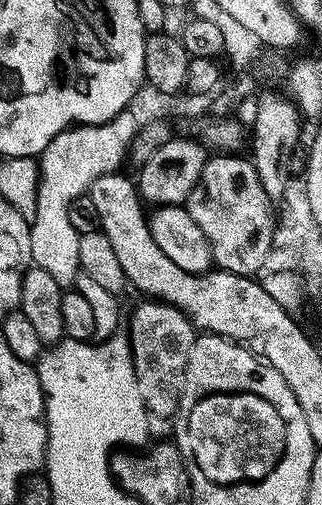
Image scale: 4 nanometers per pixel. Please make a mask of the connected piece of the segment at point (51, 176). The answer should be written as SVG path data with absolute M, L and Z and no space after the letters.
M123 111L114 121L103 123L97 127L72 127L69 131L63 131L47 149L44 150L40 163L40 192L38 193L37 219L32 221L32 262L35 267L42 269L44 273L50 273L57 277L75 277L81 274L80 244L81 235L78 229L74 229L72 209L77 201L85 198L91 192L92 186L102 177L117 174L124 162L128 163L132 145L141 132L135 126L132 117L127 111Z

